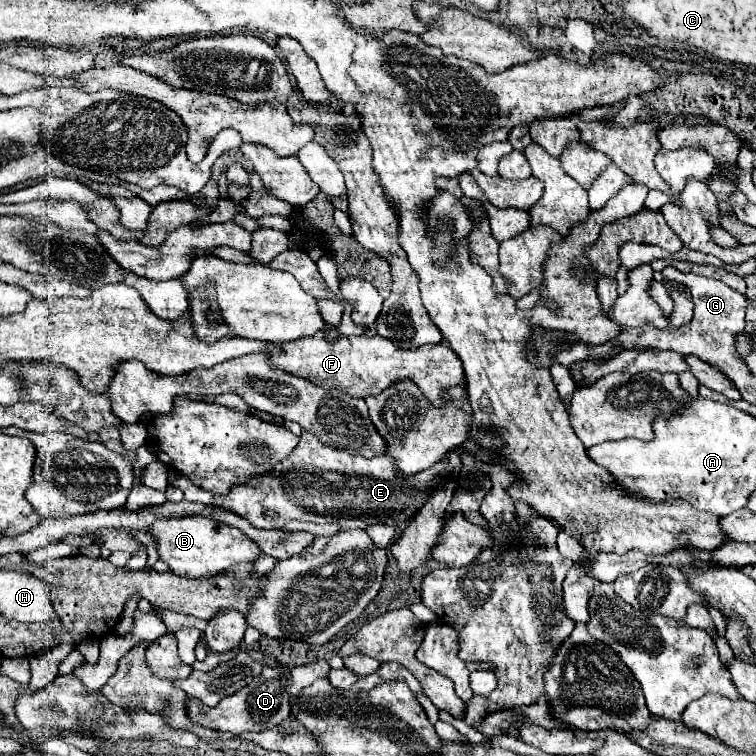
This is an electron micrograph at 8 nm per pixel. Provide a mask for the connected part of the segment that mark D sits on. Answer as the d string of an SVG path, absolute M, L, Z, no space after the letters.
M263 666L263 672L249 686L245 686L243 690L239 690L237 694L233 694L229 698L223 698L215 708L209 708L199 700L189 698L187 700L187 712L189 712L191 722L213 728L213 730L231 732L235 736L245 734L245 732L269 730L271 726L281 724L291 714L289 686L291 686L289 674L281 674L279 670L275 670L271 666Z

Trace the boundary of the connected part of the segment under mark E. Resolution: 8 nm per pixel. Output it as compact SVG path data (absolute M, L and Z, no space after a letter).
M303 430L299 446L291 452L287 462L283 462L283 468L271 470L257 480L251 480L247 486L233 486L225 496L215 496L195 486L187 476L179 476L173 486L183 490L187 500L231 510L249 520L255 528L281 530L289 520L315 524L335 520L343 530L353 530L367 528L377 522L399 524L411 520L421 510L425 498L437 488L437 484L423 488L423 482L441 482L449 476L451 470L443 462L437 462L429 470L421 470L411 478L399 478L393 458L351 456L323 444L315 434Z

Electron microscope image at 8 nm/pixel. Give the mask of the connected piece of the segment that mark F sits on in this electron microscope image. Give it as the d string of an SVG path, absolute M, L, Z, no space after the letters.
M319 332L289 344L285 342L283 354L269 354L269 358L275 362L275 366L281 366L281 370L287 370L289 374L311 378L311 382L319 382L319 386L325 390L347 390L349 394L357 394L357 398L379 394L379 390L385 390L391 386L391 382L397 382L397 378L411 378L431 400L431 404L443 406L443 390L449 390L451 386L465 386L461 360L445 344L403 350L383 336L341 336L335 340L335 344L331 344L327 342L325 332Z

